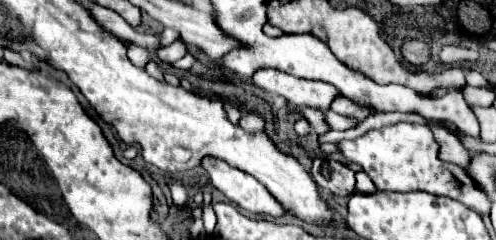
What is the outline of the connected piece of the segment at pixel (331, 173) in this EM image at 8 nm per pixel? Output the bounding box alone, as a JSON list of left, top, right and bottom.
[313,156,355,196]

